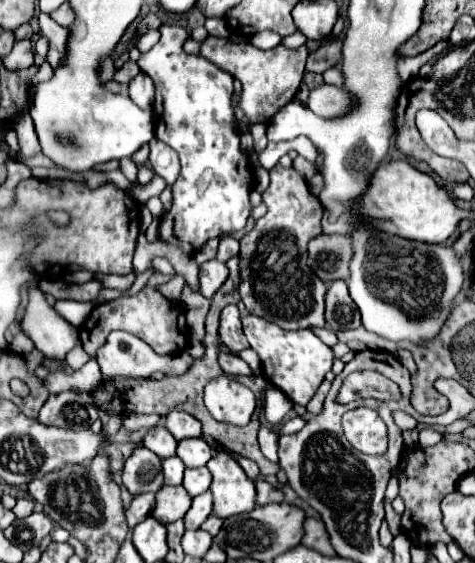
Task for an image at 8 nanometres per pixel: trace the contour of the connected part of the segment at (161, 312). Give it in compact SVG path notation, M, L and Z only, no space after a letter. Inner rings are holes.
M145 286L143 290L139 290L131 298L117 298L117 300L109 300L109 302L99 304L89 314L87 322L83 322L81 340L83 340L85 352L91 358L95 358L95 350L99 350L99 346L103 346L109 332L125 330L125 332L135 334L143 342L147 342L157 354L171 354L171 352L181 350L181 336L185 334L185 326L183 326L183 332L179 330L181 324L183 324L183 308L181 308L181 304L167 300L157 290Z

